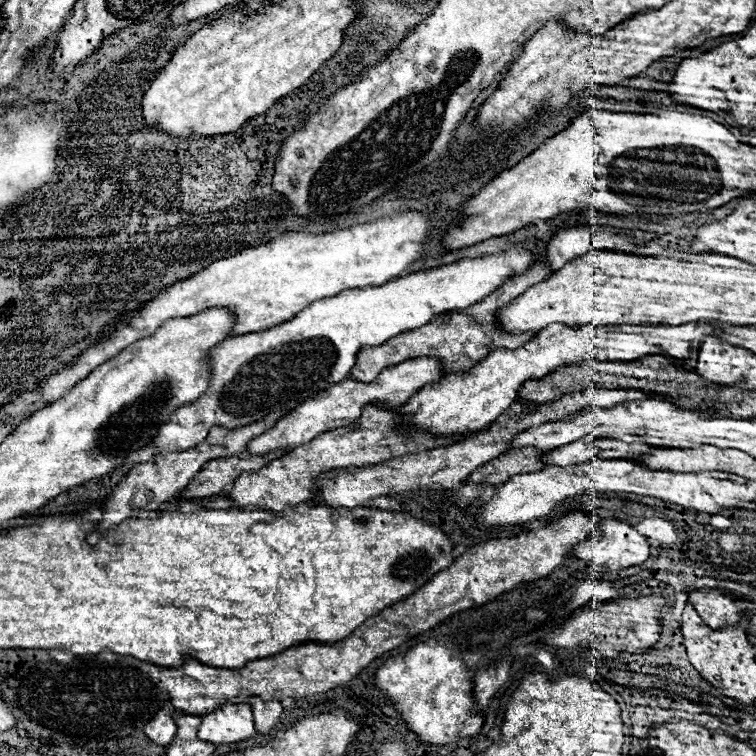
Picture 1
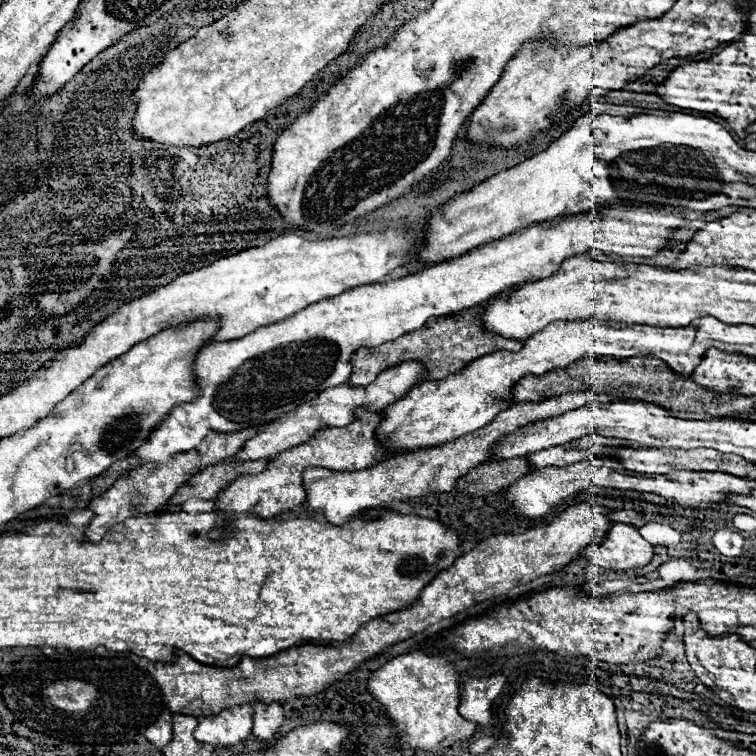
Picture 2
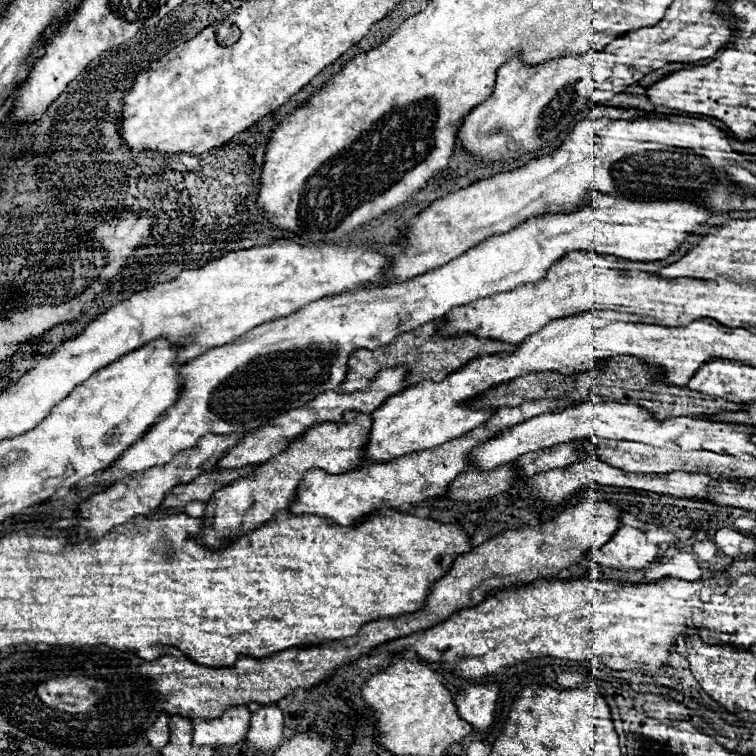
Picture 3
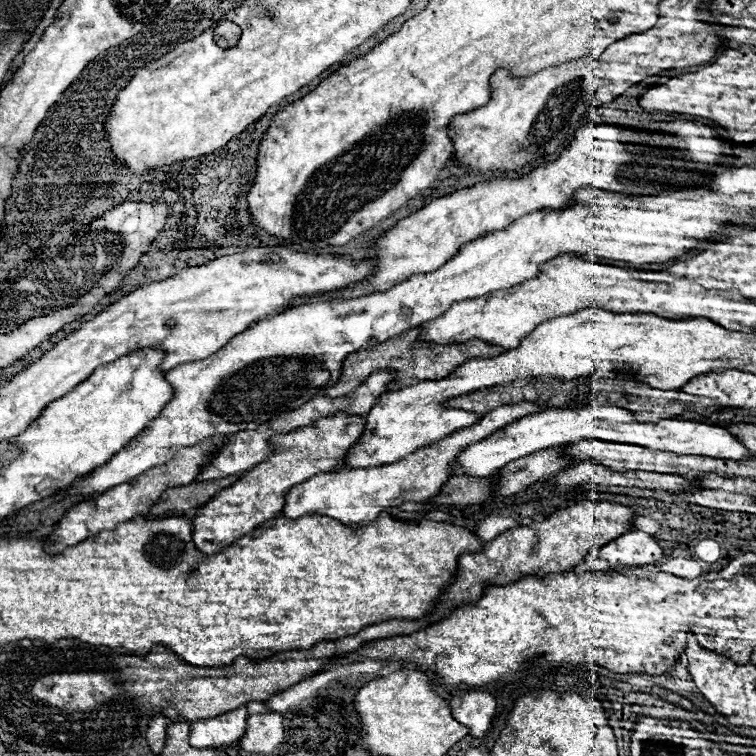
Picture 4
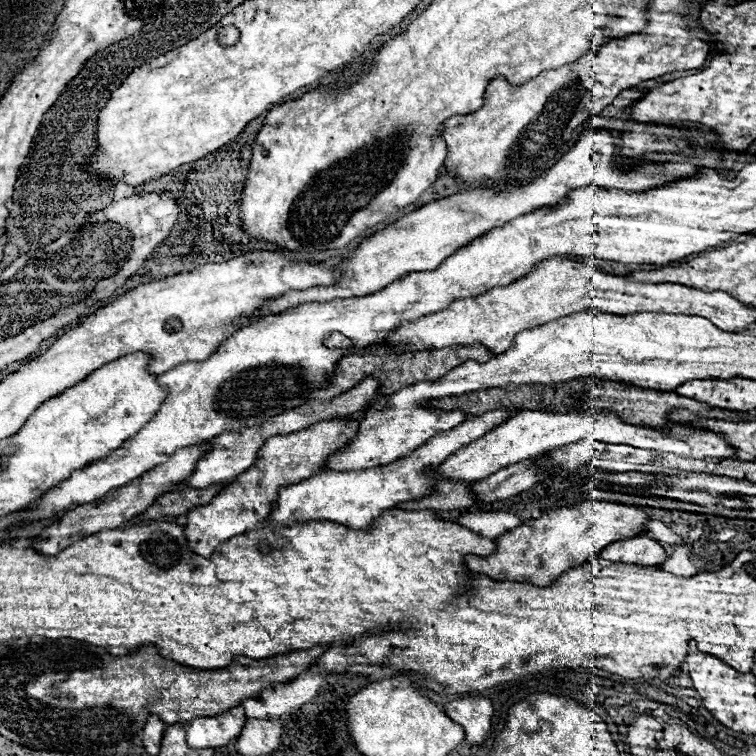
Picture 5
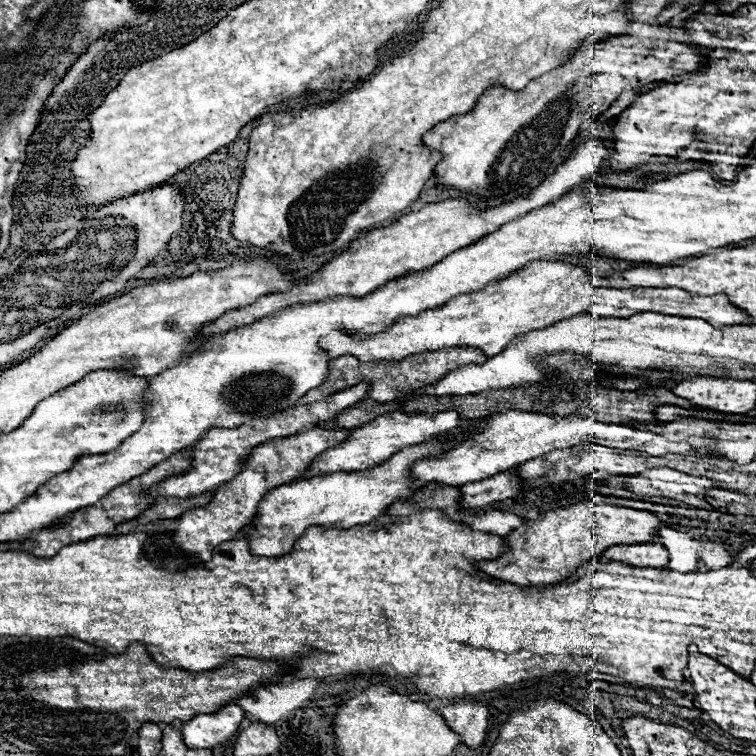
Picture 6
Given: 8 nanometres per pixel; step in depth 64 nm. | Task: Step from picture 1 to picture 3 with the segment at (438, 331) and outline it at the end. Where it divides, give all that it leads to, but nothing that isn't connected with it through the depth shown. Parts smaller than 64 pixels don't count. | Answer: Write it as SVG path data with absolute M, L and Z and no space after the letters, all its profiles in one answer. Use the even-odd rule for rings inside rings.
M434 320L434 322L428 322L408 334L402 334L398 338L394 338L390 344L384 344L376 350L366 350L366 348L360 348L360 350L354 350L348 358L348 374L346 374L346 380L338 386L340 392L356 392L356 390L362 390L366 388L372 378L384 370L384 368L396 368L396 366L402 366L402 368L408 368L408 374L406 374L406 380L404 384L406 386L412 386L412 384L418 384L422 380L432 380L432 382L440 382L444 380L448 374L456 372L458 368L462 368L466 362L474 360L476 356L492 356L492 354L500 354L500 352L514 352L516 346L514 344L506 344L506 342L498 342L498 340L488 340L488 338L476 338L476 336L462 336L462 338L442 338L438 336L438 324L440 320Z

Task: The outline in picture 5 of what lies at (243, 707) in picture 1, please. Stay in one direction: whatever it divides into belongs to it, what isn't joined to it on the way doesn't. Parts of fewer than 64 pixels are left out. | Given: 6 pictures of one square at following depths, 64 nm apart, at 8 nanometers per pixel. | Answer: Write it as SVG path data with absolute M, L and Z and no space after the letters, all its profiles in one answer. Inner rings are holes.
M234 706L216 716L198 716L186 724L186 742L190 748L226 746L238 738L246 722L244 708Z

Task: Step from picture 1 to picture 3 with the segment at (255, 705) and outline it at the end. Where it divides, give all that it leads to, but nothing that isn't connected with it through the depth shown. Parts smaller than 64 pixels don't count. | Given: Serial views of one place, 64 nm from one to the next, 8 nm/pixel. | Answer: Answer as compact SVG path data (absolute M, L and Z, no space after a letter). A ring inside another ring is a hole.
M262 706L252 714L246 746L252 750L272 752L282 746L282 710L276 706Z

